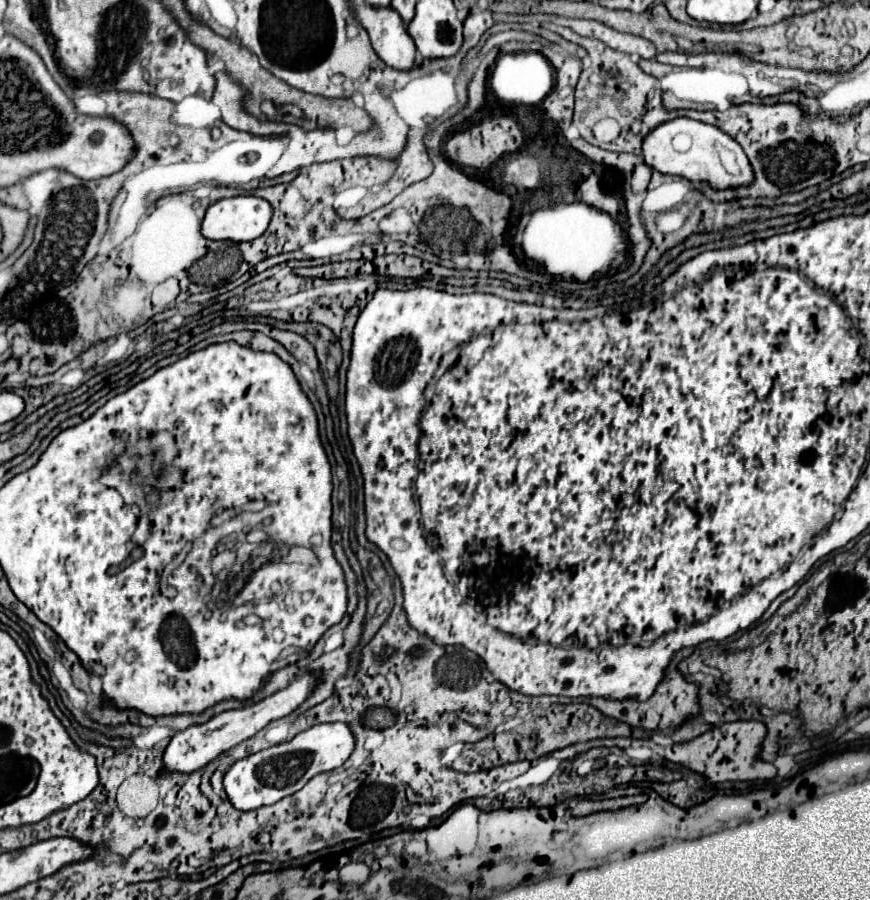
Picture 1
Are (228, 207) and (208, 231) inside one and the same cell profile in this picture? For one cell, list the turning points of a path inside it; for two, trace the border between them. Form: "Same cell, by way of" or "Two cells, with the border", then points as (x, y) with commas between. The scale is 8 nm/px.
Same cell, by way of (211, 229)

